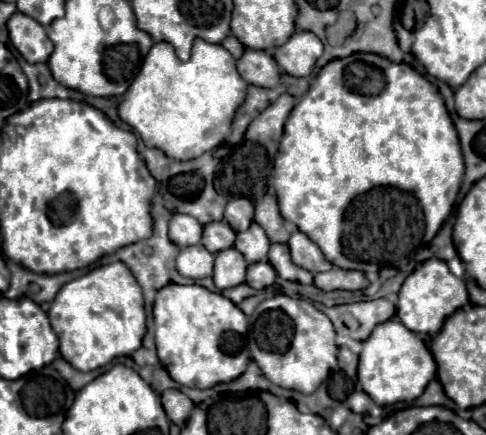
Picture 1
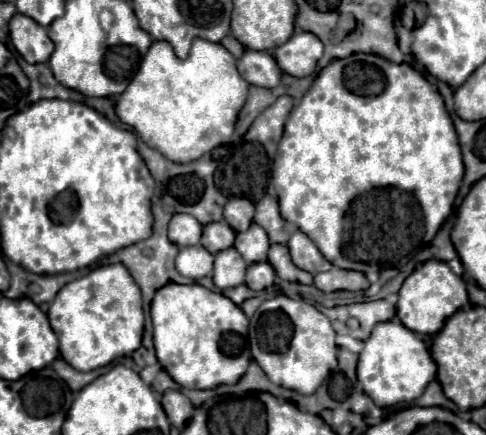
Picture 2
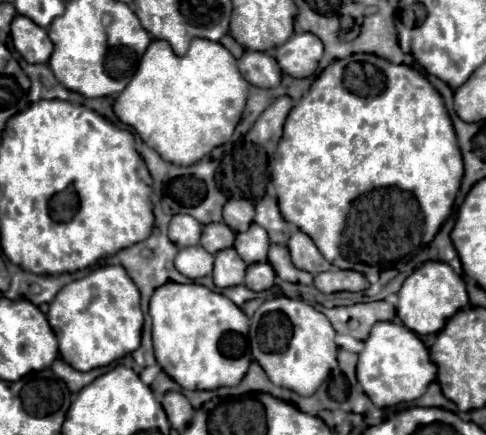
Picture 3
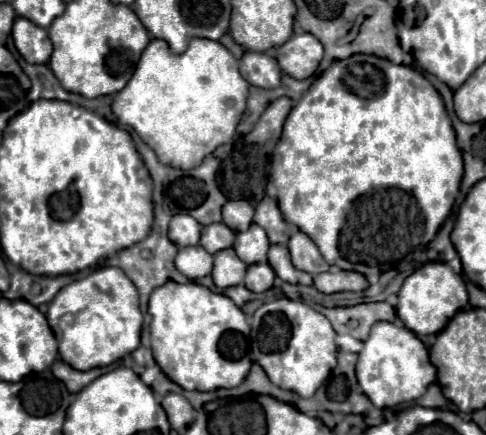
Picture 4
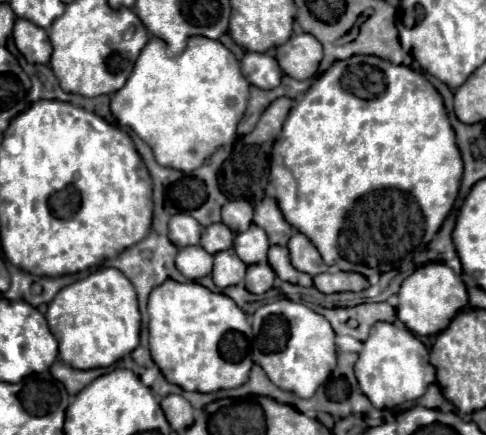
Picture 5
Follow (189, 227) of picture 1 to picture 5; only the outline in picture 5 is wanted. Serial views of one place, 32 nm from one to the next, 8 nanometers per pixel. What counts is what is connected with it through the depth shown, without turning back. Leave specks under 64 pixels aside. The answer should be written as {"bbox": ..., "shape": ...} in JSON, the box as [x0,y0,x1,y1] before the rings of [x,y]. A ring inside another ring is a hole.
{"bbox":[168,212,202,248],"shape":[[[186,212],[172,216],[168,228],[170,228],[168,236],[170,236],[172,244],[176,244],[178,248],[198,244],[200,234],[202,234],[202,226],[190,214],[186,214]]]}

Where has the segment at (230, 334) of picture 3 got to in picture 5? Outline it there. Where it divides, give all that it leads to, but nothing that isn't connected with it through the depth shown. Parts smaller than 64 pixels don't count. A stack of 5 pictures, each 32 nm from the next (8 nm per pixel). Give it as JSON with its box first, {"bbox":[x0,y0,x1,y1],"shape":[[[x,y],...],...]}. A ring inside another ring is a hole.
{"bbox":[148,280,254,392],"shape":[[[166,280],[152,290],[148,300],[148,314],[150,352],[168,382],[178,384],[184,390],[214,392],[222,388],[238,388],[248,380],[248,372],[254,364],[250,358],[250,346],[248,354],[240,358],[240,362],[230,362],[222,356],[224,352],[232,350],[232,332],[244,334],[252,330],[246,314],[236,306],[232,298],[210,292],[196,282],[180,284]]]}

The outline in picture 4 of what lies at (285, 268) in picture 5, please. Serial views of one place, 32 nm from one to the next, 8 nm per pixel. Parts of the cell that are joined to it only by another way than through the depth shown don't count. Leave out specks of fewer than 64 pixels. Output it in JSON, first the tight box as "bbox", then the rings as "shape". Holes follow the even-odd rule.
{"bbox":[268,244,312,286],"shape":[[[272,244],[268,250],[268,262],[274,268],[278,278],[292,282],[292,284],[304,284],[304,286],[312,284],[312,276],[308,272],[300,272],[298,268],[294,268],[294,264],[290,262],[290,252],[286,246]]]}

